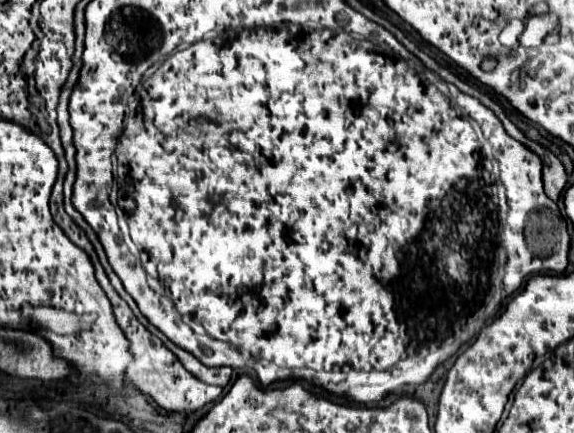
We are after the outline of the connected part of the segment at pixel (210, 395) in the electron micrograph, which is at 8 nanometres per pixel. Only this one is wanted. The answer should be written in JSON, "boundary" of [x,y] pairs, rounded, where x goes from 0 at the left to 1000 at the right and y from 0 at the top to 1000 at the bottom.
{"boundary":[[[124,515],[124,529],[110,529],[117,538],[117,547],[124,547],[124,557],[131,557],[131,566],[138,566],[141,575],[148,575],[148,584],[159,594],[162,603],[162,617],[166,617],[166,640],[176,658],[176,667],[183,672],[183,681],[190,686],[193,695],[193,709],[197,709],[197,727],[200,727],[200,741],[204,751],[214,760],[214,774],[221,778],[225,788],[225,806],[228,806],[228,820],[232,820],[232,843],[221,848],[221,889],[232,889],[235,898],[242,898],[246,908],[260,912],[270,921],[270,931],[277,931],[284,945],[291,949],[315,949],[315,954],[333,954],[333,949],[343,949],[350,945],[354,935],[375,926],[382,912],[385,912],[385,894],[375,894],[375,889],[361,889],[354,880],[347,880],[343,871],[336,871],[326,852],[319,852],[319,843],[308,834],[308,824],[284,797],[284,788],[270,774],[263,774],[242,741],[239,732],[228,723],[225,704],[200,677],[200,667],[193,663],[176,607],[169,603],[169,589],[155,561],[155,552],[148,547],[148,538],[141,529],[131,529],[131,520]]]}

